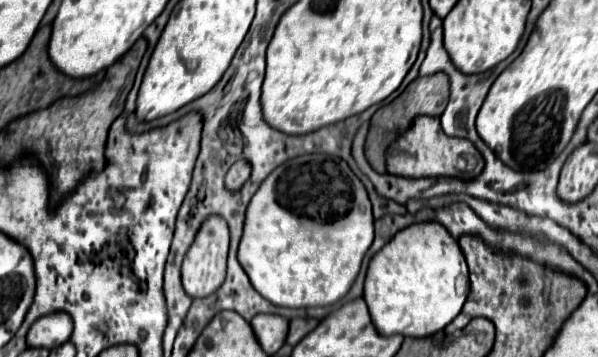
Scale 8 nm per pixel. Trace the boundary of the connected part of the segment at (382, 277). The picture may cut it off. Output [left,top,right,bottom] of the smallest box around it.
[364,222,468,336]

